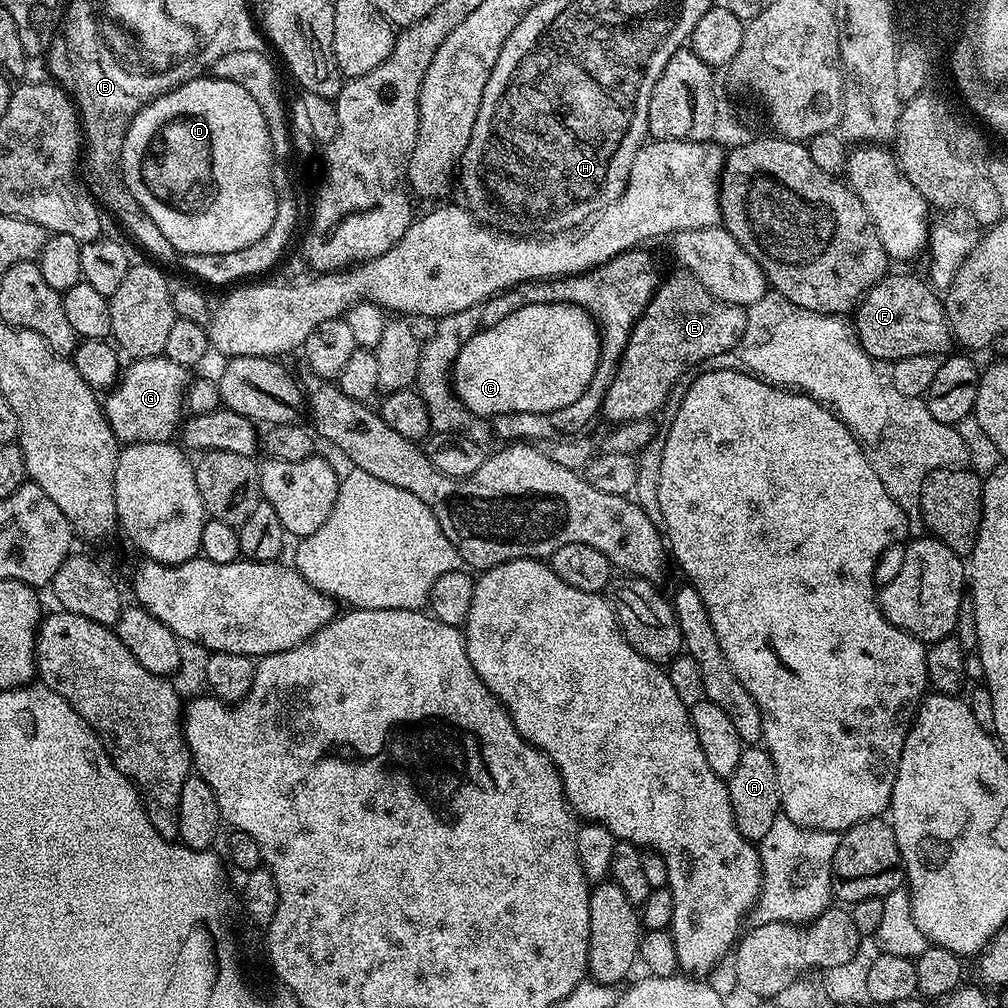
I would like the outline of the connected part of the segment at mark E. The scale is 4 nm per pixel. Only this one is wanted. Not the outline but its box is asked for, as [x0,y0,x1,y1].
[602,270,746,426]

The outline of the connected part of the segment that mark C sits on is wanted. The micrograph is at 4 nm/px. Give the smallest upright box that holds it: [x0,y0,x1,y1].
[452,302,600,418]

